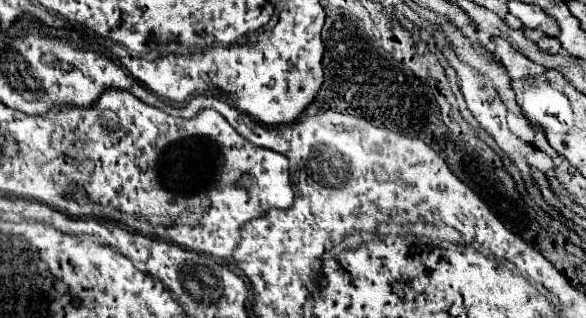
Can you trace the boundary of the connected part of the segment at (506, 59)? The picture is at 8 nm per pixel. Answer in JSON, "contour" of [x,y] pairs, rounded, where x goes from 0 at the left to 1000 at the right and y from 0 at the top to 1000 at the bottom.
{"contour":[[[843,119],[843,138],[846,138],[843,176],[863,208],[867,239],[874,252],[904,252],[904,245],[915,245],[932,226],[928,208],[918,208],[918,201],[898,189],[898,176],[884,170],[884,157],[877,157],[870,145],[870,132],[863,132],[860,119]]]}

